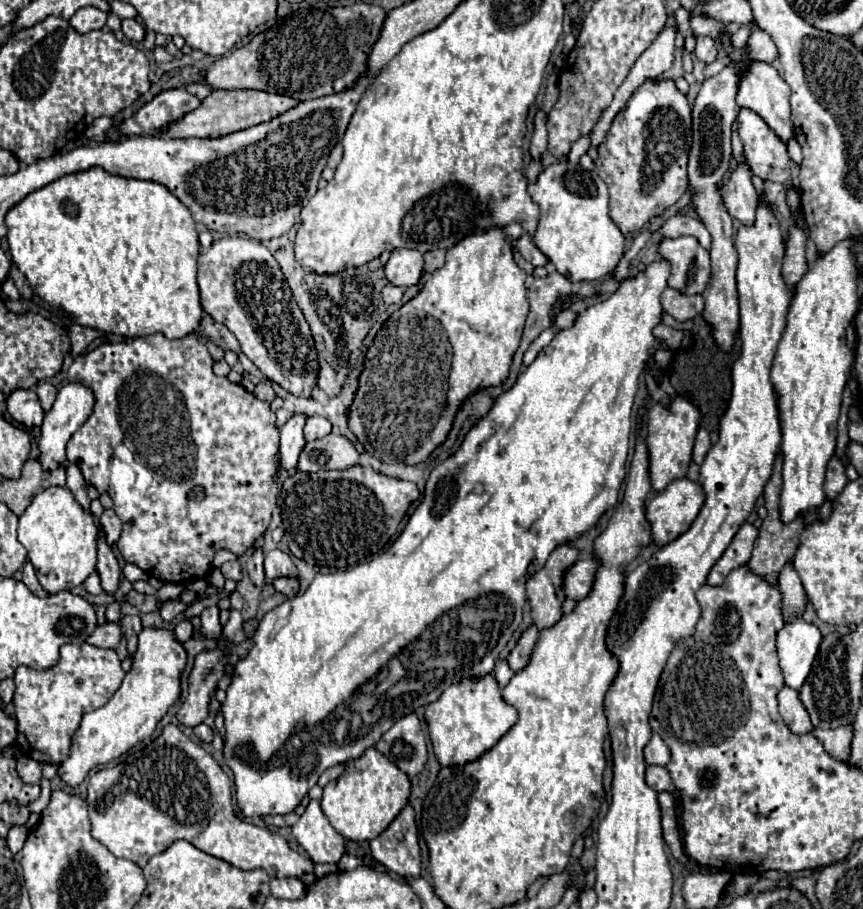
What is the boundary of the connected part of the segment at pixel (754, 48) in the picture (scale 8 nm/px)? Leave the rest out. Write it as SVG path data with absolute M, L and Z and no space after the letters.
M756 30L750 36L748 54L752 60L764 60L764 62L774 62L778 58L774 40L768 36L768 32L762 32L762 30Z

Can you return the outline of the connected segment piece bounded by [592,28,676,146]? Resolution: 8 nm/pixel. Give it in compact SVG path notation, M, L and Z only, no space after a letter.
M668 28L664 32L660 32L660 36L652 42L650 48L646 48L640 58L636 60L636 64L632 66L630 74L626 76L626 80L620 84L620 88L614 94L612 104L602 112L594 132L592 132L592 144L600 146L606 138L606 130L612 124L612 118L624 108L624 104L628 102L628 98L632 96L632 92L648 78L658 78L664 70L668 70L672 66L672 58L674 58L674 32L676 28Z

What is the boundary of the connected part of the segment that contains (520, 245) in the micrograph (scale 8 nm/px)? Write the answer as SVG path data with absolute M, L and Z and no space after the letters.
M522 234L522 238L516 242L516 248L524 256L524 260L528 260L532 266L546 266L548 264L548 258L536 248L536 244L532 242L532 236Z

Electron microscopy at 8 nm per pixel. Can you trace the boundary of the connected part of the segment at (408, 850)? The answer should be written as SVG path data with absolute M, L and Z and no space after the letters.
M408 804L394 822L370 842L372 856L388 870L394 870L406 878L420 878L422 852L418 840L418 828L414 808Z

